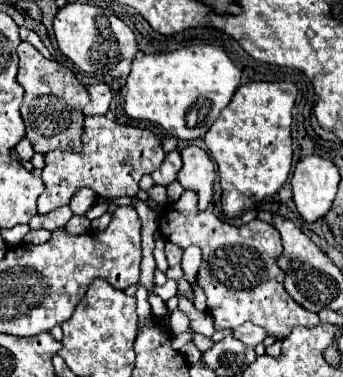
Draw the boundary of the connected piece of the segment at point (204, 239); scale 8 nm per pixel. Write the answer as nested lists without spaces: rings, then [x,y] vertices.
[[[185,190],[177,202],[171,202],[161,212],[159,232],[167,242],[177,244],[179,248],[187,248],[191,244],[201,248],[203,262],[201,262],[201,268],[199,268],[197,284],[201,286],[201,290],[207,296],[207,310],[213,316],[215,330],[225,330],[225,328],[235,330],[243,322],[253,322],[253,324],[269,330],[269,334],[273,338],[283,340],[283,338],[289,336],[293,326],[305,326],[305,328],[317,326],[319,316],[305,310],[303,306],[299,306],[283,288],[285,274],[277,266],[277,256],[281,254],[281,236],[277,234],[277,230],[273,230],[271,224],[261,222],[261,220],[253,220],[253,222],[237,228],[237,226],[217,218],[215,212],[213,212],[213,206],[209,206],[205,212],[199,212],[197,210],[197,194],[191,192],[191,190]]]

